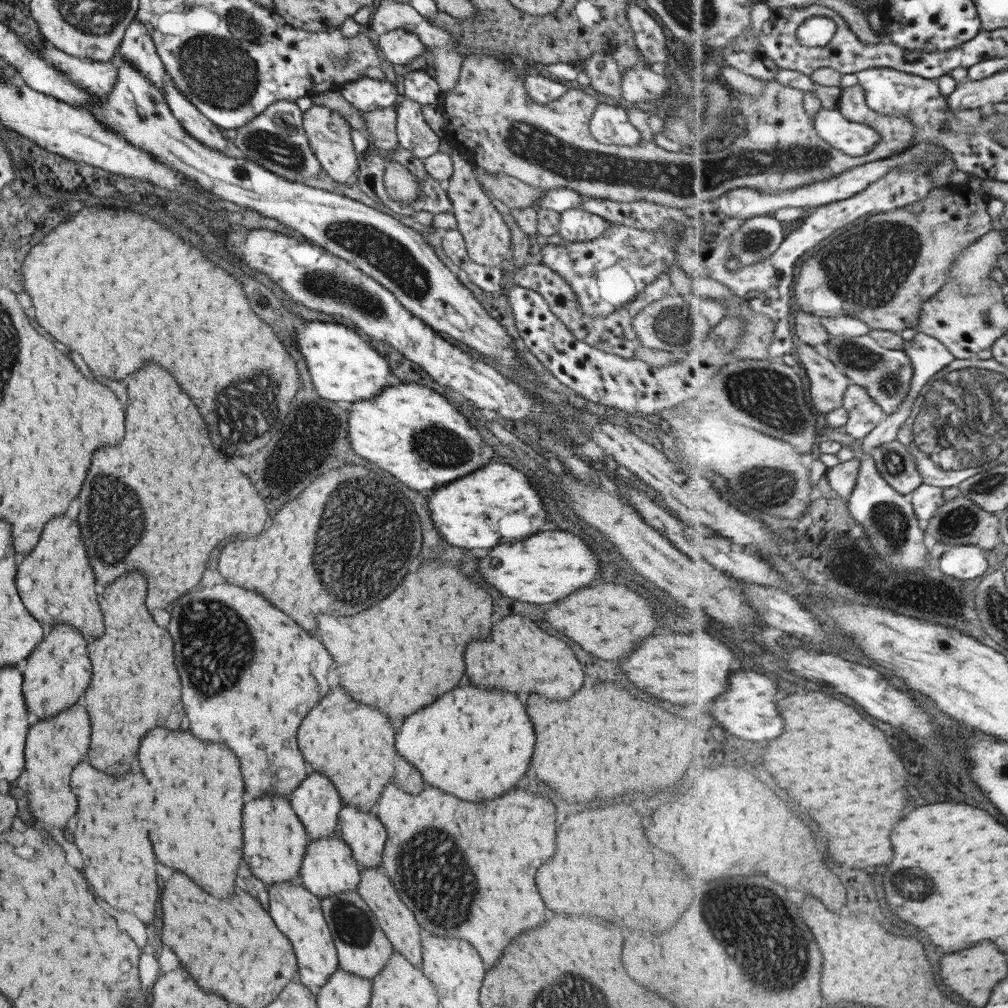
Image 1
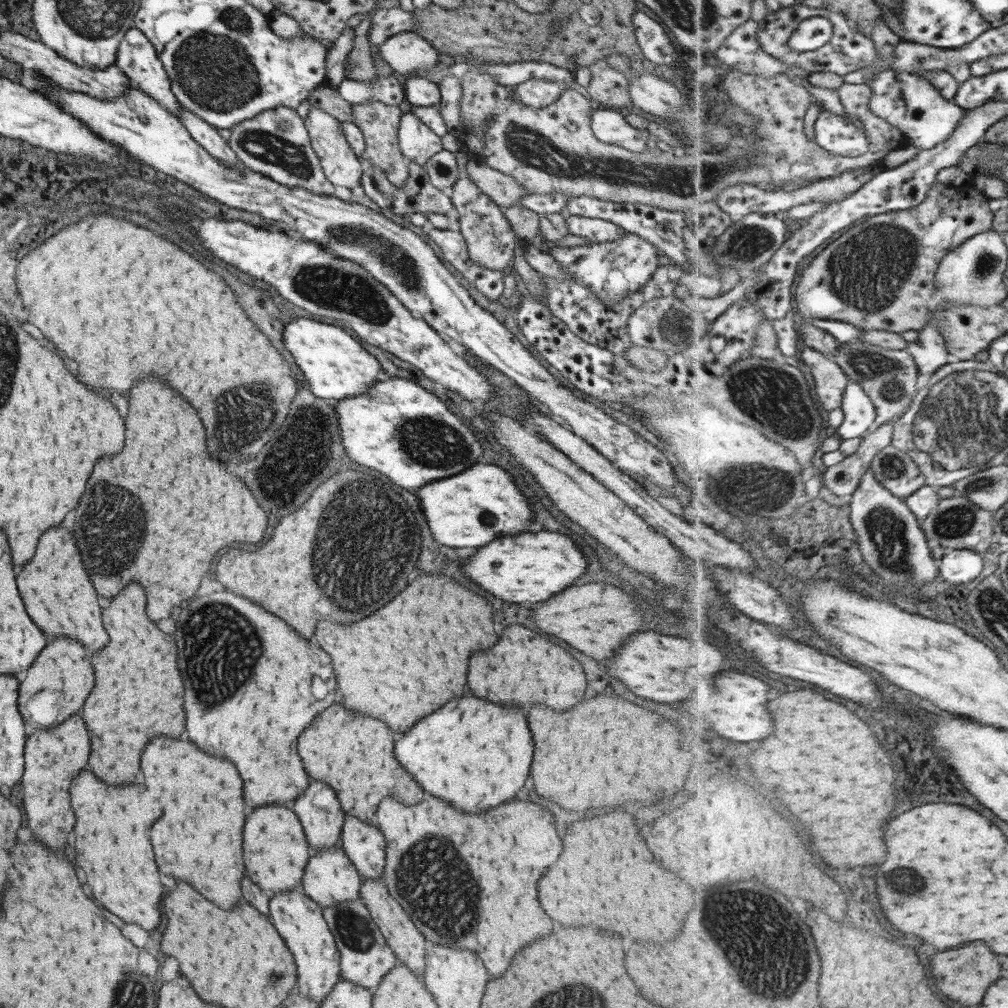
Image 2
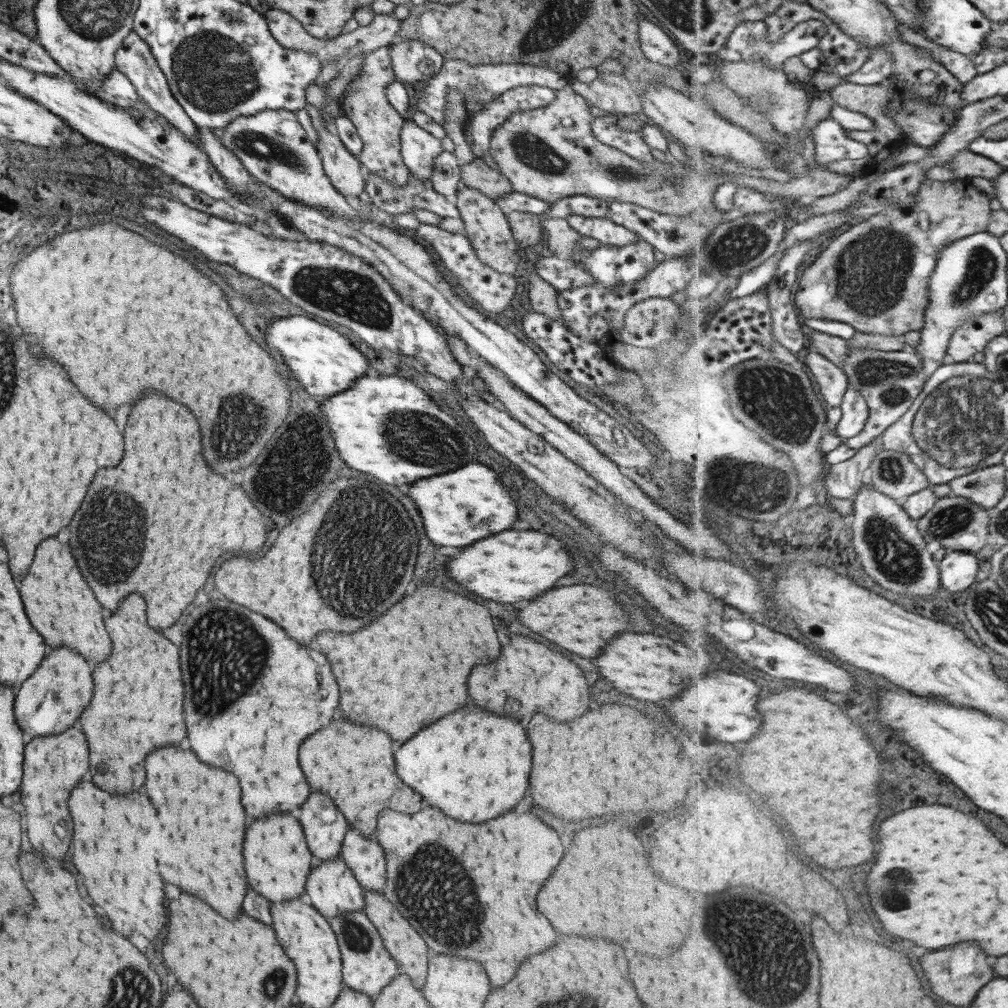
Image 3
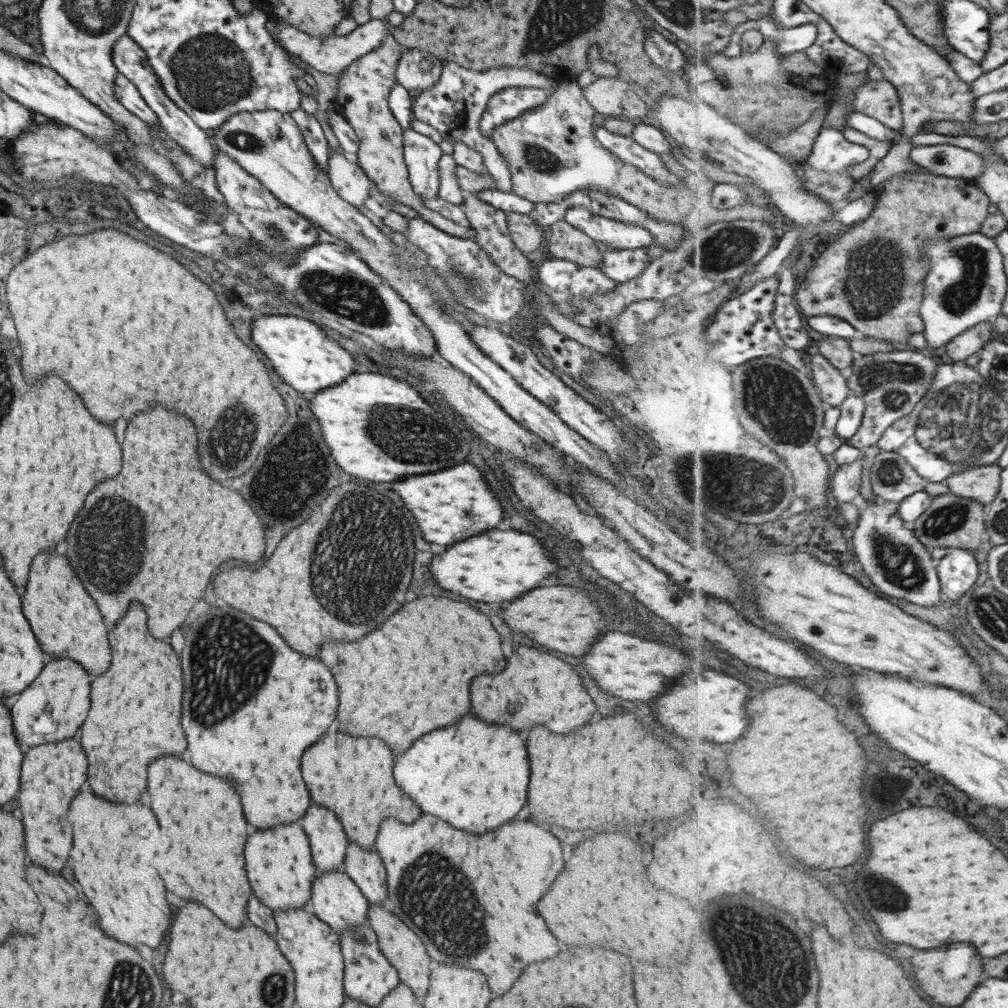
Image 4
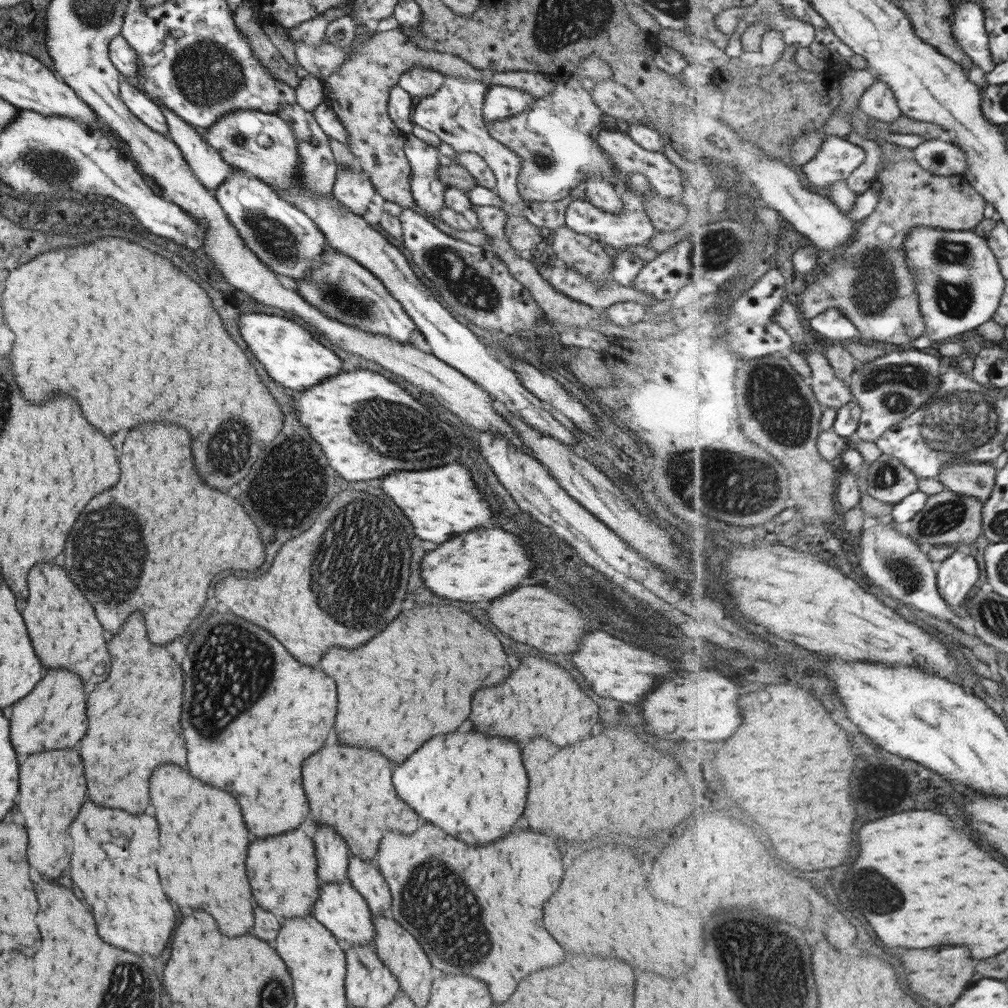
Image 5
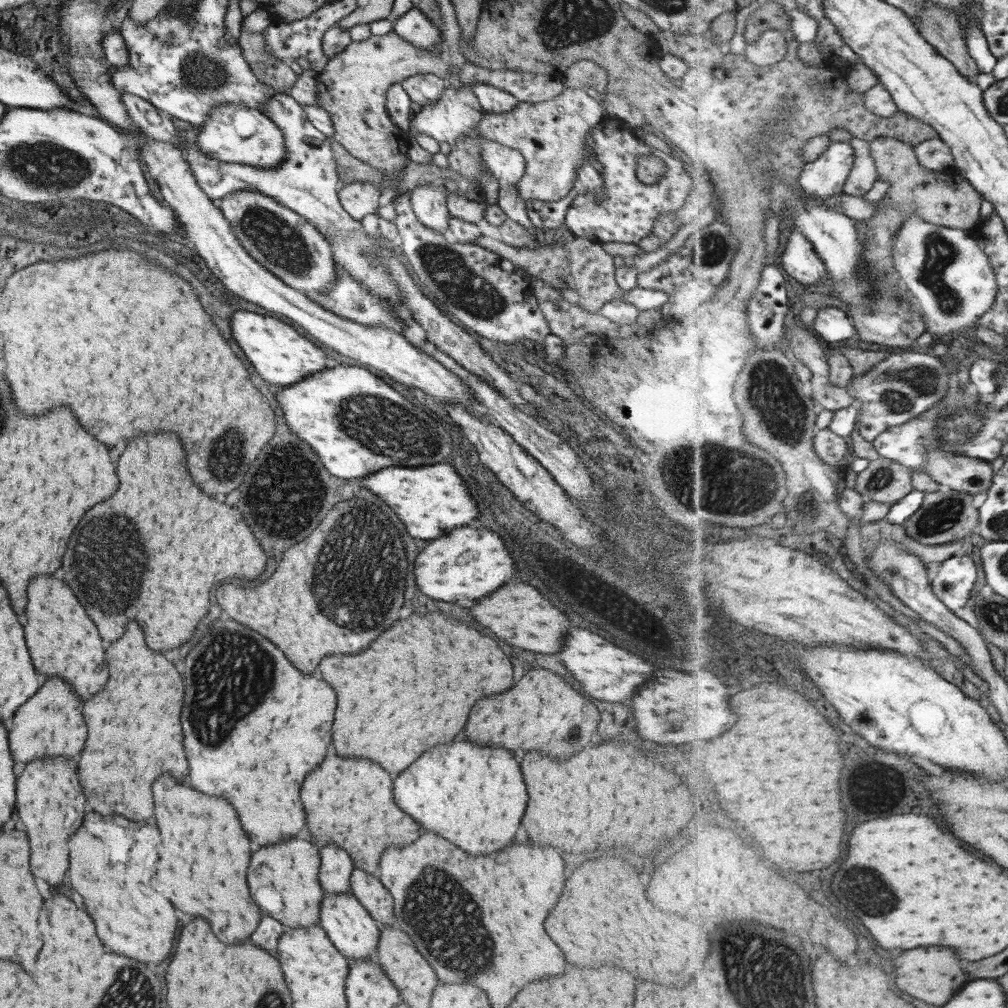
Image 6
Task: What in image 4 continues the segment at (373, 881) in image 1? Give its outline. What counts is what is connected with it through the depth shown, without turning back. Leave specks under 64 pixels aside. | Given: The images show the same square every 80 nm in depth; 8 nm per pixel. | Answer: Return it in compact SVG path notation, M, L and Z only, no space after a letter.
M369 904L366 914L366 922L373 933L375 933L380 953L388 960L388 963L396 970L398 982L409 986L409 990L417 996L423 998L429 986L429 956L425 954L423 944L419 942L413 932L401 924L401 920L391 911L387 911L378 904Z

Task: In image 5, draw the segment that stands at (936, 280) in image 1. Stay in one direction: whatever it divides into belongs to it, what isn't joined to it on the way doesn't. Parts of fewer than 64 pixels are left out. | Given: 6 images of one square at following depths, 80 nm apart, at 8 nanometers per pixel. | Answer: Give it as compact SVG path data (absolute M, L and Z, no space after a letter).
M881 140L879 143L882 145L882 164L884 164L877 176L877 181L881 184L879 205L867 219L856 224L856 234L848 244L843 244L841 254L830 258L830 261L828 257L824 257L824 267L821 267L814 278L807 281L805 291L801 294L800 312L803 313L804 318L811 321L829 309L840 308L859 330L861 340L880 340L885 343L910 346L915 338L925 335L926 320L922 315L920 296L907 263L904 242L908 238L908 232L917 226L939 228L947 232L974 231L985 220L985 206L988 201L977 192L965 176L937 175L920 165L914 149L893 141Z

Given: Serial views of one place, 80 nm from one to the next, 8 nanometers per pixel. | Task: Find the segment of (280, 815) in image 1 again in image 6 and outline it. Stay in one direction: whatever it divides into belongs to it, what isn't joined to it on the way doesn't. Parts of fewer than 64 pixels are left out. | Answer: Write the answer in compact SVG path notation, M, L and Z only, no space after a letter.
M299 836L259 848L251 854L247 868L249 894L263 914L275 918L286 929L318 924L320 902L325 895L318 881L319 867L317 848Z

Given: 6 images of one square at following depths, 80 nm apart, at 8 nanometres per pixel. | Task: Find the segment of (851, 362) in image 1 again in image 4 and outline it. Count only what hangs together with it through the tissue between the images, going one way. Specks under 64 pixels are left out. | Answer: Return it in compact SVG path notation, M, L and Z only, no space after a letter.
M911 346L901 348L901 351L856 355L847 374L848 385L855 395L863 398L866 409L862 425L848 440L849 444L862 450L877 445L892 424L911 414L930 391L938 367L946 360L943 354L939 357L937 360L937 354L932 351L917 350Z

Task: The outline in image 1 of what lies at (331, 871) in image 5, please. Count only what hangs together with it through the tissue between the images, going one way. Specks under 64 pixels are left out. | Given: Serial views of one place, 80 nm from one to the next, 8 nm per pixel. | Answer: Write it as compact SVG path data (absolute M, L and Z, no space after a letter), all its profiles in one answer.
M315 772L309 774L287 800L309 840L332 836L337 832L338 812L343 804L325 776Z

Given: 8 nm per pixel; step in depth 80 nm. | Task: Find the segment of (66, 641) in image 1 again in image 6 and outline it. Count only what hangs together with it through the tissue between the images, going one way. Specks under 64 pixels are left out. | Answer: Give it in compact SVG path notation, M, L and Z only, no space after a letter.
M51 678L37 690L37 694L33 694L25 704L21 704L21 708L17 708L7 734L15 776L17 772L23 772L23 766L31 760L41 760L47 756L71 758L77 752L81 752L87 730L85 722L77 712L77 706L79 702L75 702L73 690L63 680Z

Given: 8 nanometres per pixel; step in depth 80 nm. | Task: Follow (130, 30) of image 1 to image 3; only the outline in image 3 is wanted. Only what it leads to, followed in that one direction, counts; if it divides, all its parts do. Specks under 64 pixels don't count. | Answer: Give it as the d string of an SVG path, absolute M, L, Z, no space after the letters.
M132 30L123 37L117 50L114 52L114 68L127 77L127 80L133 85L137 96L151 110L180 130L180 133L187 140L195 144L198 142L198 132L195 130L194 122L184 113L171 96L166 78L159 70L149 47Z

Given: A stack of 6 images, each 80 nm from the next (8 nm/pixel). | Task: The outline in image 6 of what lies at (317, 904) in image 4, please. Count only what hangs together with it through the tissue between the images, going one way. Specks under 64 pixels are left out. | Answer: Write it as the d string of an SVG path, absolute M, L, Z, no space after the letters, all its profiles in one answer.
M325 893L319 907L318 925L324 930L331 944L351 962L368 957L376 949L380 935L380 926L374 921L361 903L350 893Z

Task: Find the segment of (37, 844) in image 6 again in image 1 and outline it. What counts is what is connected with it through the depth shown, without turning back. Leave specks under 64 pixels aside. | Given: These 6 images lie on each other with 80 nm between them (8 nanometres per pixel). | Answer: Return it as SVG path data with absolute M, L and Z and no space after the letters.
M83 698L59 716L33 724L25 738L25 772L27 772L26 802L31 818L41 830L65 830L67 820L75 814L75 796L69 786L73 766L85 756L89 746L89 716Z

